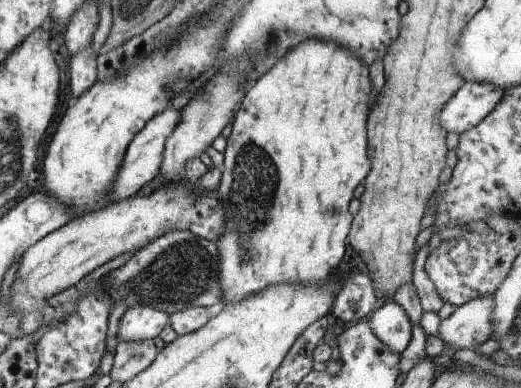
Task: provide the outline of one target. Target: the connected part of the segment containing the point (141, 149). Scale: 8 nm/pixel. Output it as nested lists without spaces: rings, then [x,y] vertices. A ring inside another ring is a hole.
[[[170,103],[162,114],[154,116],[146,124],[145,129],[134,138],[133,142],[130,142],[124,164],[122,164],[122,172],[118,174],[118,186],[114,186],[114,194],[110,194],[110,198],[116,198],[116,201],[126,200],[136,196],[135,194],[138,194],[140,190],[142,191],[146,184],[153,185],[157,183],[161,175],[162,162],[165,158],[166,142],[181,122],[182,109],[174,109]]]

